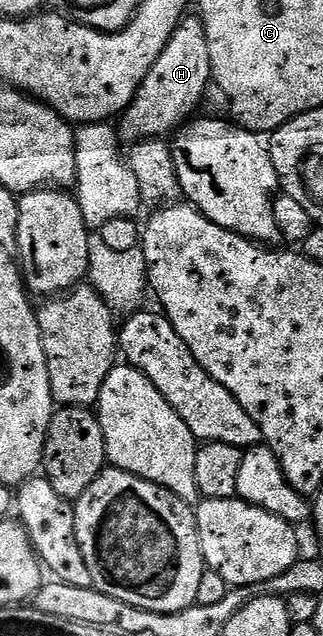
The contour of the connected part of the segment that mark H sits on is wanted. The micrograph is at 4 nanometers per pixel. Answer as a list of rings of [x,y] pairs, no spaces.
[[[185,18],[174,30],[158,62],[154,62],[154,66],[140,83],[140,89],[132,103],[124,109],[124,121],[118,125],[119,131],[124,136],[136,135],[136,138],[164,138],[175,133],[199,106],[204,91],[210,88],[211,78],[210,50],[206,46],[204,22],[199,18]]]

